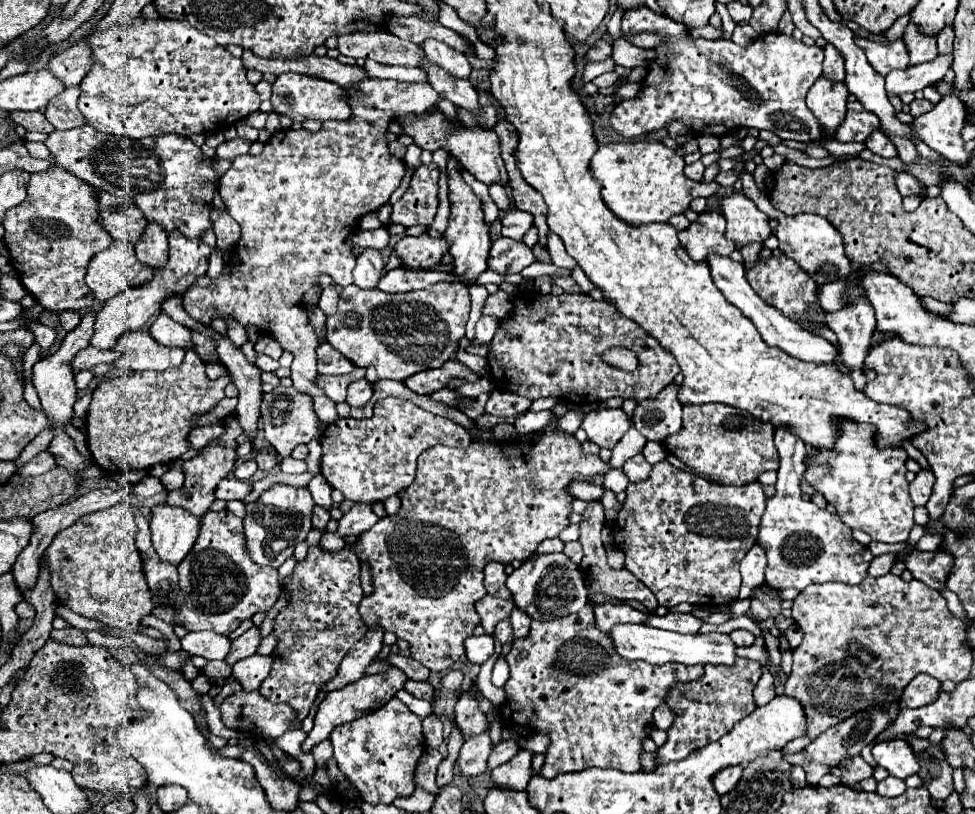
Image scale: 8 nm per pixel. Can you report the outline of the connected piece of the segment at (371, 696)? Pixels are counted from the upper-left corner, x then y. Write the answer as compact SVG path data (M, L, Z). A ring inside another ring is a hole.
M391 668L387 672L381 672L381 674L373 674L373 676L365 676L361 680L357 680L357 684L349 684L347 688L341 688L337 692L329 692L329 696L323 698L323 702L319 704L319 710L317 710L317 716L315 716L315 726L313 730L307 734L305 742L301 744L301 750L303 752L311 752L313 746L317 746L319 742L323 740L329 740L331 732L345 724L345 722L351 722L359 716L367 716L369 712L375 712L377 708L381 708L383 704L387 704L407 682L409 678L405 676L405 672L401 672L399 668Z

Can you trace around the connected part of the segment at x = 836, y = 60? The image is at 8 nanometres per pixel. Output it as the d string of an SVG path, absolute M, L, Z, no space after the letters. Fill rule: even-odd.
M833 44L825 46L823 76L833 80L833 82L843 82L845 80L845 64L843 64L843 58L839 56L839 52L837 52L837 48Z

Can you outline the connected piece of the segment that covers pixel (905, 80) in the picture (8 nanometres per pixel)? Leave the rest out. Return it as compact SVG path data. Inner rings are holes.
M937 56L933 62L909 66L907 70L893 70L887 74L885 90L897 96L905 92L923 90L925 86L943 80L945 72L951 68L951 62L953 62L953 56Z

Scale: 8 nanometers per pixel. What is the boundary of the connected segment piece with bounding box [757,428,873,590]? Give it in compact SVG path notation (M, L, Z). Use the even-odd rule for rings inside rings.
M777 428L775 446L779 450L775 494L767 500L757 536L757 542L767 552L767 584L773 588L797 590L803 590L815 582L823 584L831 580L859 584L867 576L867 568L873 560L869 548L853 540L851 528L845 526L837 514L821 510L813 502L803 502L801 498L800 482L805 472L807 444L799 436L789 432L789 428ZM805 536L811 536L815 540L805 540Z

